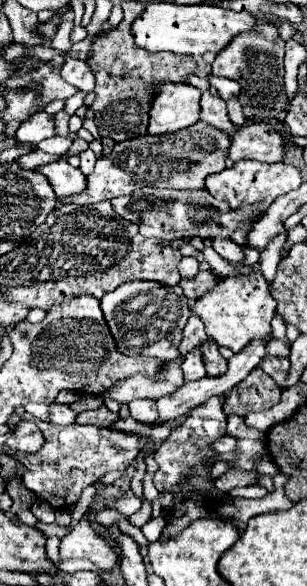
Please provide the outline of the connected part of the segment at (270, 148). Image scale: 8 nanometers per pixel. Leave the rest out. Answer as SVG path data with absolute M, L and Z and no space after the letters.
M247 123L231 139L229 159L257 159L263 163L279 163L285 157L283 137L267 123Z

